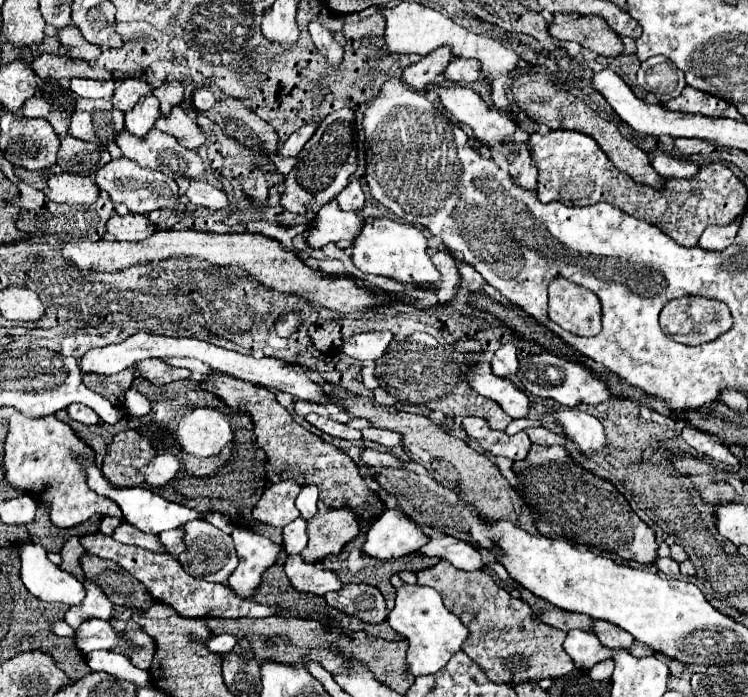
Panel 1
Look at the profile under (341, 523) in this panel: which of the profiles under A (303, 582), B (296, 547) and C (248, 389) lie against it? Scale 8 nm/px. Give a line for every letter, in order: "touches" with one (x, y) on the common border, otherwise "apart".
A: touches (306, 560)
B: touches (307, 538)
C: touches (339, 505)

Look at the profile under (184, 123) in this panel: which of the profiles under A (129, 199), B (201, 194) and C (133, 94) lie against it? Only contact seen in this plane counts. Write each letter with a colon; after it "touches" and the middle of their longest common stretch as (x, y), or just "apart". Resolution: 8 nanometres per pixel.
A: apart
B: apart
C: apart

